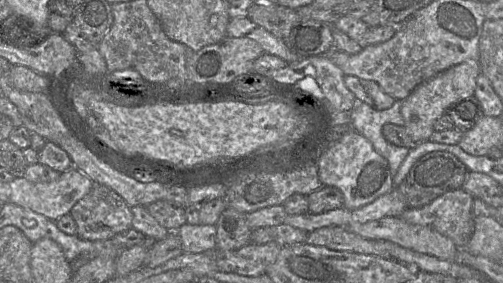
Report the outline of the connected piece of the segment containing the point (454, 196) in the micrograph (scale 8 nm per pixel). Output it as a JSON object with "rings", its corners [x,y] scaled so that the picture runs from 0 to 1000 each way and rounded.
{"rings":[[[918,664],[891,675],[833,735],[805,739],[793,770],[853,799],[895,841],[911,880],[926,880],[942,820],[942,696]]]}

